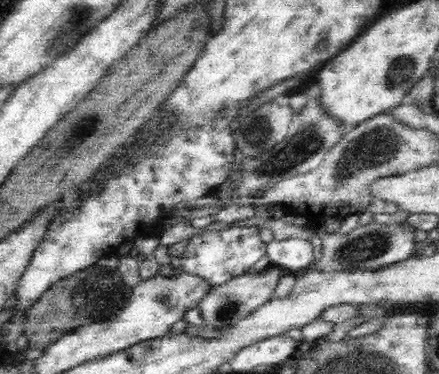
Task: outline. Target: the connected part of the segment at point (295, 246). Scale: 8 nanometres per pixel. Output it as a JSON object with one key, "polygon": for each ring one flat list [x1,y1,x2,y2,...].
{"polygon":[[284,238,267,244,267,256,273,266,300,270,313,260,313,249,304,238]]}

